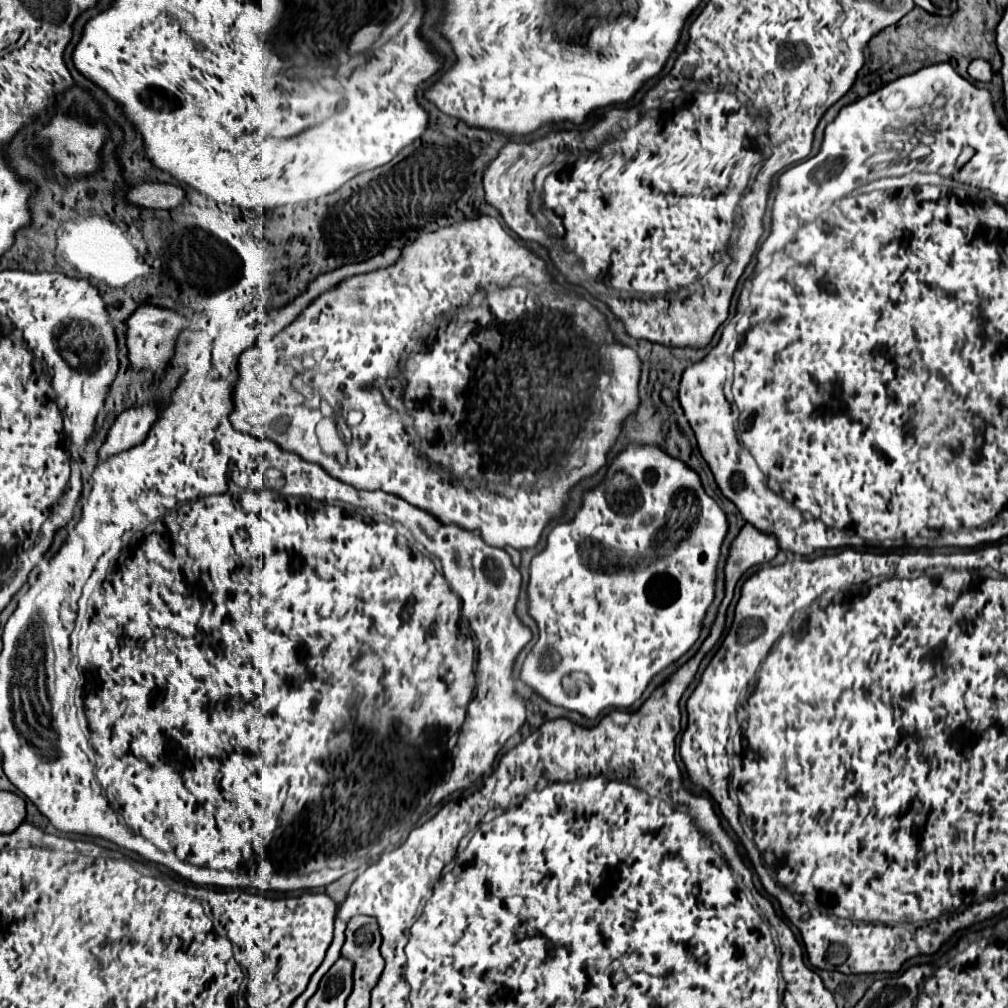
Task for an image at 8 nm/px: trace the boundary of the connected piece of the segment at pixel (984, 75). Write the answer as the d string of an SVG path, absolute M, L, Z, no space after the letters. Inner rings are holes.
M973 60L971 62L971 66L969 66L969 74L971 74L971 78L975 78L975 80L981 80L981 82L991 82L991 78L993 78L993 68L991 68L991 64L987 62L987 60Z

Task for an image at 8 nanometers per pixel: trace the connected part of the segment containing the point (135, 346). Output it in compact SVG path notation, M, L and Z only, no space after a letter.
M143 304L139 310L131 314L127 320L127 348L129 348L129 360L135 370L147 370L153 374L159 374L169 364L169 358L173 354L175 336L187 326L187 318L165 308L157 308L151 304Z

